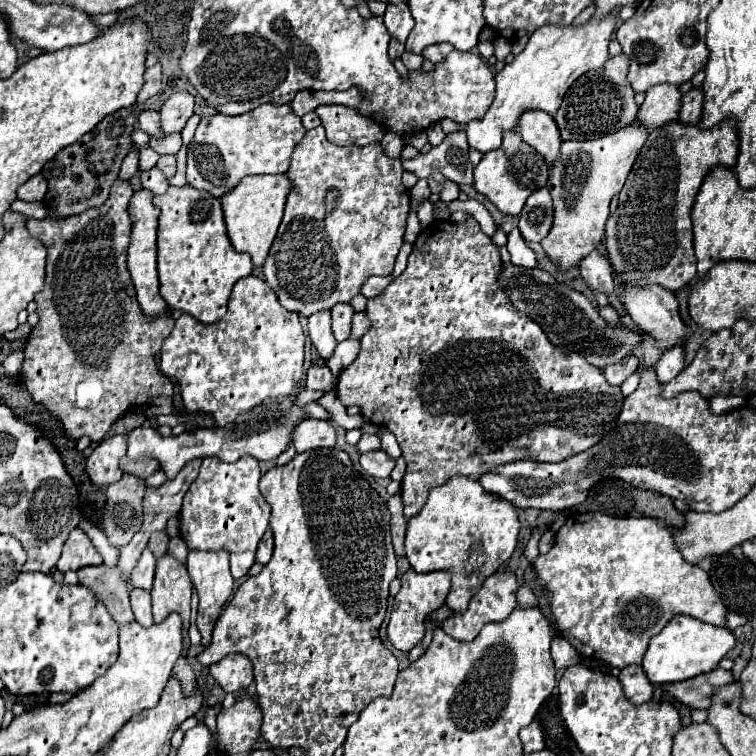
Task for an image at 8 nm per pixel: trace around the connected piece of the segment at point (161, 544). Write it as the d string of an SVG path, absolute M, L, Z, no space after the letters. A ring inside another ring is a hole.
M157 531L149 537L149 549L153 551L155 557L161 557L163 553L167 553L167 543L169 543L169 535L165 531Z

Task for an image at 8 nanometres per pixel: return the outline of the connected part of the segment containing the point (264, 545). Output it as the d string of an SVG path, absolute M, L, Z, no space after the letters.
M267 529L261 539L261 545L257 549L257 563L265 565L271 559L271 553L273 553L273 541L271 541L271 529Z

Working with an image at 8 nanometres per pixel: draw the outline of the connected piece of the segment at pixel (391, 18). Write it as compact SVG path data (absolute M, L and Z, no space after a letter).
M399 3L399 5L389 5L387 13L385 13L385 25L389 29L389 33L393 37L397 37L401 43L405 43L405 39L409 37L411 29L413 29L413 15L409 11L407 3Z

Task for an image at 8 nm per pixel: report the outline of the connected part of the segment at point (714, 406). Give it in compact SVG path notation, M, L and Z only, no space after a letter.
M717 395L709 400L711 413L727 413L731 409L743 407L747 399L741 396Z

